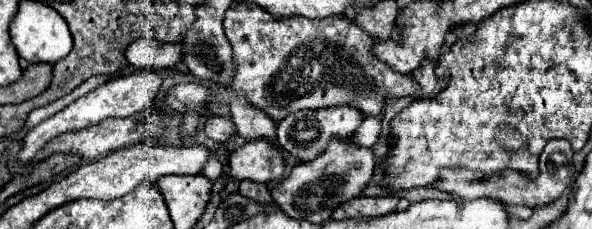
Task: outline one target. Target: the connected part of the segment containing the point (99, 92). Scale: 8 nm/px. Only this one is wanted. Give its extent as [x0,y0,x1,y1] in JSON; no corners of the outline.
[19,70,161,162]

